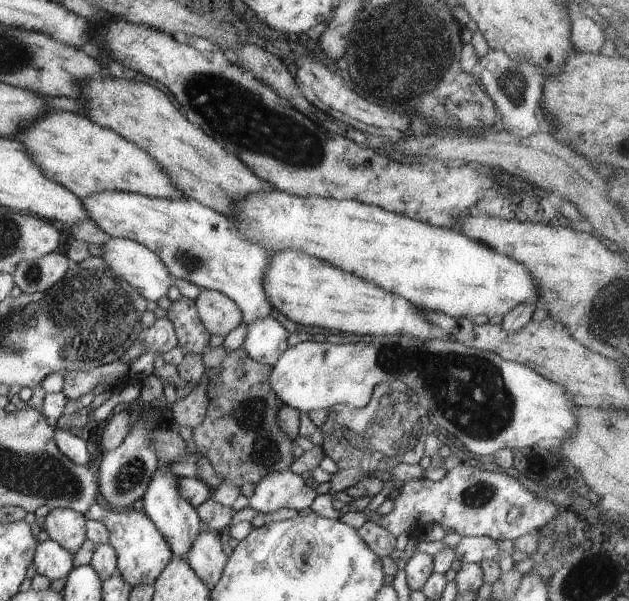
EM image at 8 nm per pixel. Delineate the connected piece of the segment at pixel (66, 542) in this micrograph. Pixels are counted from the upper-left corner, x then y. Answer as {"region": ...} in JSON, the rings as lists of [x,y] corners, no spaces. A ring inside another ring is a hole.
{"region":[[[54,508],[45,516],[42,529],[49,538],[60,544],[67,552],[75,554],[86,538],[87,518],[79,512]]]}

